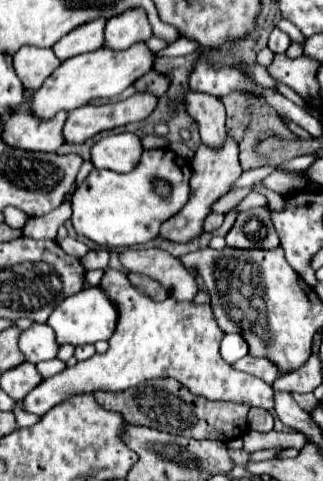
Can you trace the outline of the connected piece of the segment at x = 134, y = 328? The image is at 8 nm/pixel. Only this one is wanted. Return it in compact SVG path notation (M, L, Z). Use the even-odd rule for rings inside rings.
M106 270L104 278L100 280L100 290L104 290L118 310L118 324L108 340L110 348L104 354L94 354L90 360L78 362L74 368L66 368L64 372L42 380L24 398L24 408L28 412L44 416L66 398L94 394L98 390L126 390L154 378L174 378L194 396L204 396L208 400L246 402L264 410L274 408L274 390L266 382L232 370L232 366L222 360L218 348L224 334L220 332L210 306L178 302L170 296L164 302L152 302L140 290L136 290L120 270Z

